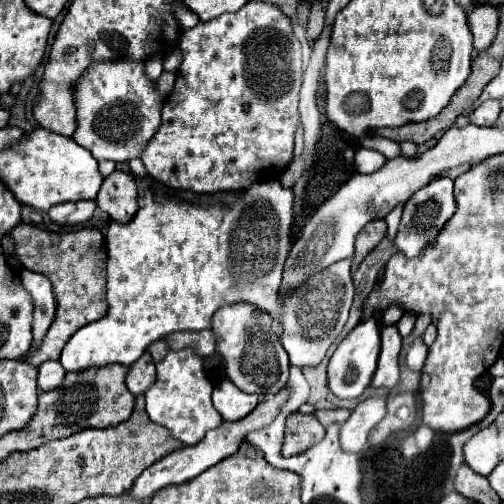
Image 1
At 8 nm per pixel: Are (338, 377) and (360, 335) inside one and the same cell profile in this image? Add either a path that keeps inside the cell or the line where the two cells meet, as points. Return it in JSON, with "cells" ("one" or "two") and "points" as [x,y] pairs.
{"cells":"one","points":[[345,354]]}

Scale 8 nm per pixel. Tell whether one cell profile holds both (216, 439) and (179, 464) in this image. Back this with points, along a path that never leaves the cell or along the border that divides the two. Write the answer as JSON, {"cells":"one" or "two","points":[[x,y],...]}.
{"cells":"one","points":[[190,451],[180,460]]}

